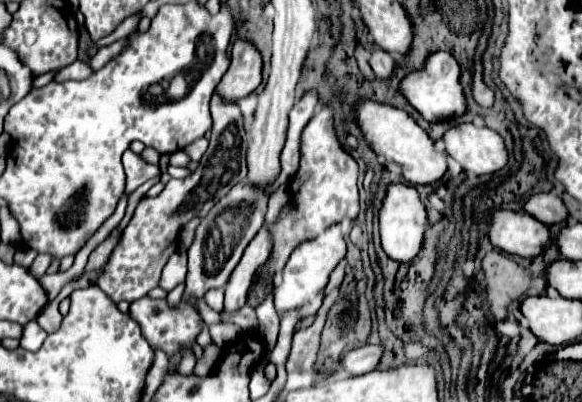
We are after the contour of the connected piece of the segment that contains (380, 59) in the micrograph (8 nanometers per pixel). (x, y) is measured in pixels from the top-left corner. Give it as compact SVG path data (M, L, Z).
M373 50L369 64L371 64L371 68L373 68L373 72L379 80L389 80L393 76L395 60L393 60L391 54L387 54L383 50Z

